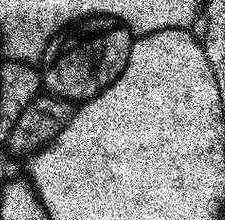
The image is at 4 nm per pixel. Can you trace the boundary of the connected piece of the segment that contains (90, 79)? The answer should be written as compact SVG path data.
M92 16L54 36L43 52L43 84L48 93L61 100L92 100L121 74L129 58L133 33L112 16Z

